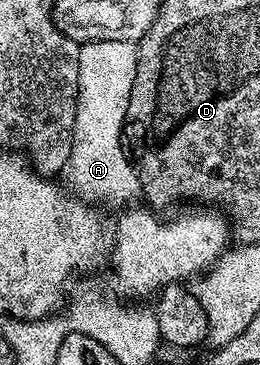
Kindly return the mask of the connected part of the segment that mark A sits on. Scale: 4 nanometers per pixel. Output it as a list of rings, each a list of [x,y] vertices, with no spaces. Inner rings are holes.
[[[91,40],[79,45],[77,118],[73,122],[73,150],[69,150],[65,184],[78,199],[95,206],[127,206],[141,196],[139,176],[129,159],[123,134],[138,57],[138,47],[129,40]]]

